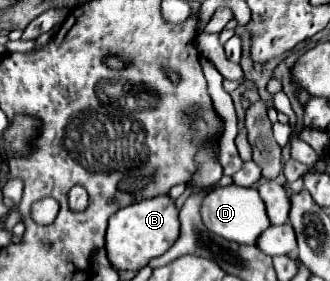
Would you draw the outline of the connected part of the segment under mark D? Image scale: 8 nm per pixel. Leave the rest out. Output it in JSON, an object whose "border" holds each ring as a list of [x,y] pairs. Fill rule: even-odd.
{"border":[[[236,184],[214,188],[200,204],[200,218],[206,228],[226,240],[238,244],[256,244],[256,238],[270,226],[268,216],[264,212],[264,202],[256,188],[242,188]]]}

